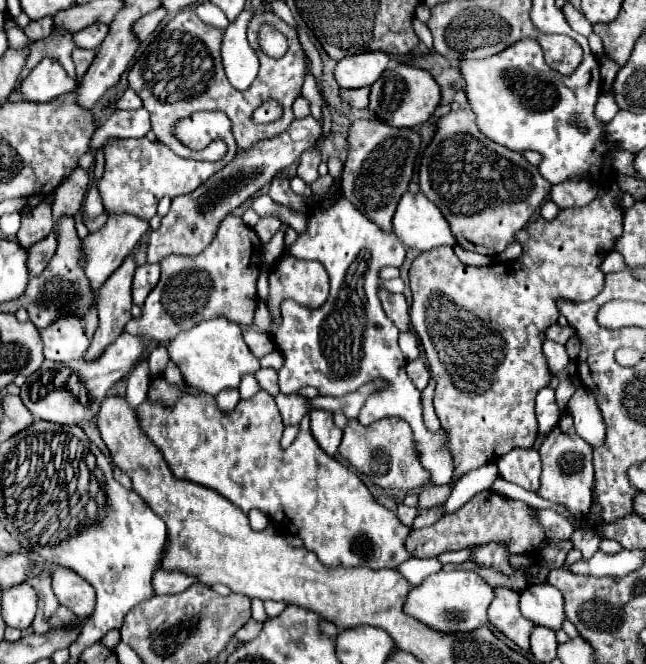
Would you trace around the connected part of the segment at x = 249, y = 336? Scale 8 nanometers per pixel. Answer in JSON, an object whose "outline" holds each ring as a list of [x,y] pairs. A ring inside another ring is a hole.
{"outline":[[[245,328],[243,330],[243,338],[245,338],[245,344],[249,346],[249,350],[257,356],[257,358],[263,358],[267,356],[269,352],[275,350],[275,344],[273,344],[273,338],[265,332],[257,332],[253,328]]]}

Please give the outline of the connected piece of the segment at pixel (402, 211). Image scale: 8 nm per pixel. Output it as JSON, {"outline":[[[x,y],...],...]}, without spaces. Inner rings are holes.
{"outline":[[[403,194],[393,216],[393,232],[407,248],[419,252],[457,244],[445,216],[425,194]]]}

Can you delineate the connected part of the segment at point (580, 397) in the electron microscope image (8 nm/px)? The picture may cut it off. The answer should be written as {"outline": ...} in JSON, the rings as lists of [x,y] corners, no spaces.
{"outline":[[[579,386],[569,400],[569,410],[573,414],[577,434],[583,440],[587,440],[593,448],[605,442],[605,422],[601,410],[597,408],[593,392],[589,392],[585,386]]]}

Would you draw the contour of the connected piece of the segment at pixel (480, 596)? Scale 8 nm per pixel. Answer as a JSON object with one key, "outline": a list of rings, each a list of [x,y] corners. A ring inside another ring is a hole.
{"outline":[[[437,572],[421,586],[409,592],[405,612],[441,632],[471,632],[487,624],[487,608],[495,598],[495,586],[489,586],[477,572]]]}

